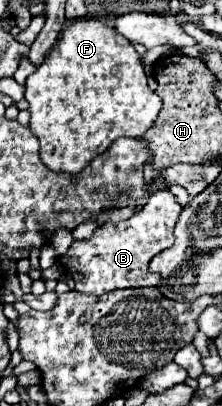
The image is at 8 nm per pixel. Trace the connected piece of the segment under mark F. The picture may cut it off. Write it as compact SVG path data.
M79 18L61 30L57 44L45 56L43 64L27 78L25 100L31 110L31 130L41 142L39 156L43 164L53 172L81 172L95 156L105 152L119 136L141 138L157 120L161 110L161 98L149 90L143 62L133 44L105 26L99 18Z

